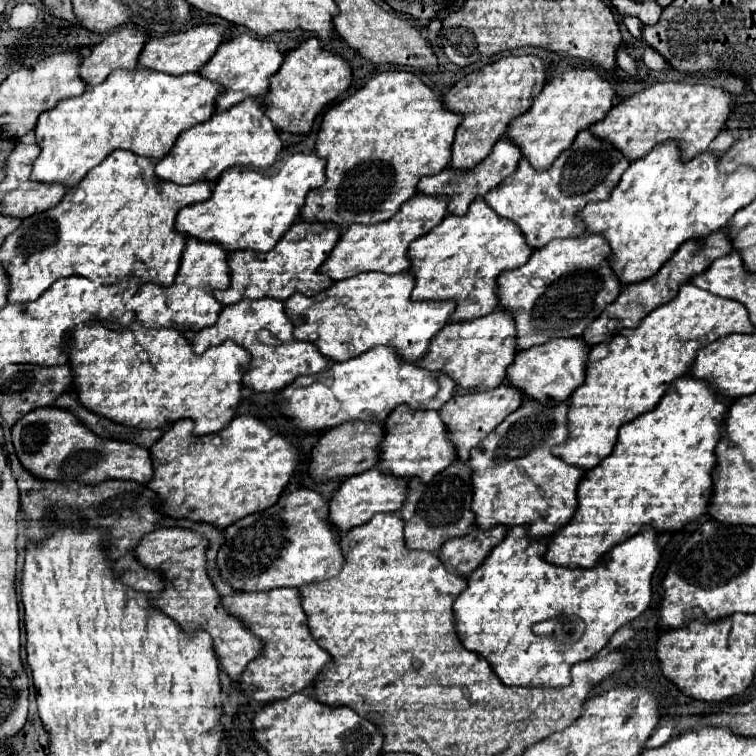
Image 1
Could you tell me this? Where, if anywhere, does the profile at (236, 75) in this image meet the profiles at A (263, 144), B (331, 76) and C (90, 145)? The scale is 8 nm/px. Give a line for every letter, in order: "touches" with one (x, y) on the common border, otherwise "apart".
A: touches (236, 104)
B: touches (271, 77)
C: touches (216, 84)

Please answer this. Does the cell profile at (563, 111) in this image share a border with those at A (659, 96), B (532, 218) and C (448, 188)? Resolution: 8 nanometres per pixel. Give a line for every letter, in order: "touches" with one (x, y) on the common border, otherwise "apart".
A: touches (604, 115)
B: touches (558, 155)
C: touches (515, 145)

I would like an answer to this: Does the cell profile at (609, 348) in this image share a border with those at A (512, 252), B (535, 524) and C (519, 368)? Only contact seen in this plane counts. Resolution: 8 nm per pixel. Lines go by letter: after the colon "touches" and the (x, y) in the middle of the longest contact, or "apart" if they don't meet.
A: apart
B: touches (563, 443)
C: touches (584, 375)

